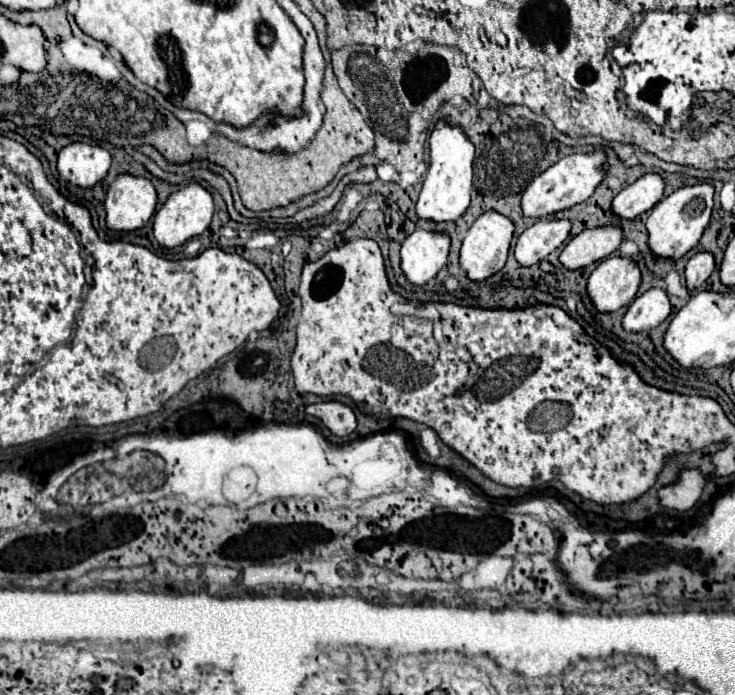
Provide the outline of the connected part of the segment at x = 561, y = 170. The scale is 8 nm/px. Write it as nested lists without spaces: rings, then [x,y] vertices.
[[[592,152],[592,154],[570,154],[562,160],[558,160],[554,166],[550,166],[546,172],[534,178],[534,182],[526,188],[522,194],[522,212],[526,218],[544,218],[554,216],[562,210],[570,210],[572,206],[588,200],[596,186],[604,178],[604,152]]]

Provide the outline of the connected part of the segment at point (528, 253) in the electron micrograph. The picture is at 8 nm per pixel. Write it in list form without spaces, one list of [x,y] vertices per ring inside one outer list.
[[[538,220],[524,230],[514,246],[514,258],[520,266],[532,266],[542,262],[554,252],[570,234],[570,220]]]

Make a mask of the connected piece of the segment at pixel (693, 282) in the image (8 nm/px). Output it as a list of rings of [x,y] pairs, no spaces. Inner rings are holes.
[[[698,252],[694,254],[688,264],[686,264],[686,270],[684,270],[684,276],[686,276],[686,288],[692,292],[692,290],[698,290],[708,278],[710,274],[714,272],[714,256],[708,254],[708,252]]]

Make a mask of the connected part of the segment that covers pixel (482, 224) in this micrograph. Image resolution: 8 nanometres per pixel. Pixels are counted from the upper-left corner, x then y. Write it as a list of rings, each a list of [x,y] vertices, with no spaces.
[[[496,212],[482,214],[480,218],[476,218],[476,222],[466,232],[466,238],[460,248],[460,268],[466,272],[466,276],[472,282],[482,282],[482,280],[490,278],[492,274],[500,272],[502,266],[506,264],[512,236],[514,236],[514,224],[508,218],[504,218],[502,214],[496,214]]]

